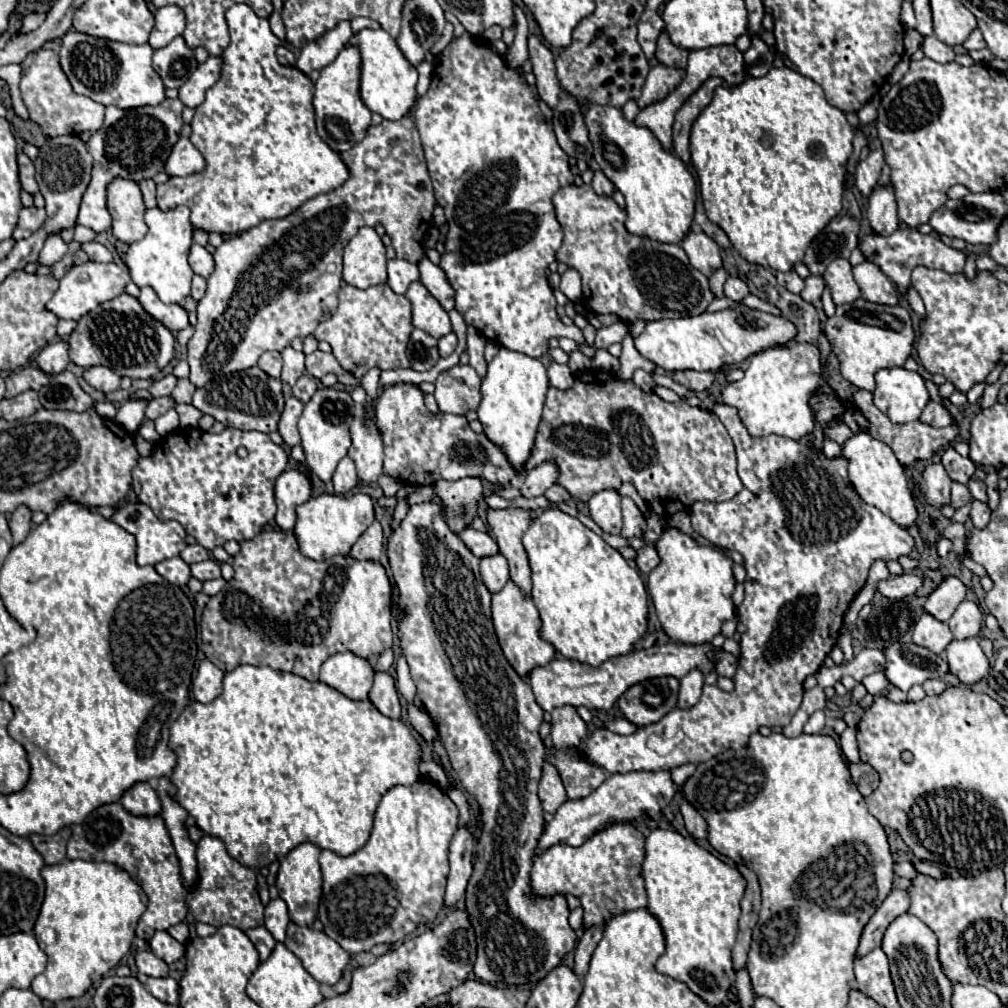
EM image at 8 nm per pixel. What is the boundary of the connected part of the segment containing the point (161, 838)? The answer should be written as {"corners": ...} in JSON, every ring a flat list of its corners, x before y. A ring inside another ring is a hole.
{"corners":[[118,802,104,804,88,814,82,824,72,826,72,836,68,840,68,858,104,860,128,868,130,876,142,886,148,896,148,910,138,920,136,928,138,938,150,940,156,930,168,930,170,926,186,918,188,908,180,864,162,816,134,816,126,812]]}

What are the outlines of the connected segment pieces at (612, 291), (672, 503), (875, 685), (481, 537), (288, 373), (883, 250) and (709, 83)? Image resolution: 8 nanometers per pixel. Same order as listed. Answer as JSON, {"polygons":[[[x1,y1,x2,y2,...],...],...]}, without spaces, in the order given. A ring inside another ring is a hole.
{"polygons":[[[582,184,578,186,566,186,560,188,552,198,556,220,562,226,564,240,560,250,556,252,556,260,564,262,566,266,578,270,582,276,582,292,584,292,584,304,588,310,596,314,618,314,624,322,636,322,638,318,650,320,662,320,662,318,682,318,682,316,698,316,706,312,708,304,716,298,710,290,708,276,704,276,700,270,696,270,690,262,686,252,680,248,680,244,664,244,646,236,630,234,624,226,626,212,618,208,618,204,608,196,598,196,592,186]],[[604,370,576,376,574,386,566,392,552,386,548,388,534,454,530,456,530,466,526,466,526,472,544,460,558,462,558,484,562,484,578,500,586,502,600,490,618,490,622,482,632,482,638,494,660,516,670,516,680,510,686,512,696,500,724,502,734,498,744,488,736,472,732,438,716,414,702,408,692,408,684,400,664,402,652,392,642,392,632,380,620,382,614,378,614,374]],[[876,672,876,674,866,676,866,678,862,680,862,684,866,686,866,690,868,690,872,696,882,694,882,692,890,686,890,682,888,682,888,678,886,678,886,674,884,674,884,672]],[[464,528,460,532,460,538,472,550,472,554,478,556,478,558,484,558,484,556,490,556,490,554,498,552,498,544,490,538,488,532,480,532,480,530,474,530,474,528]],[[290,346,282,350,282,384,284,384,284,396,290,396,294,382,306,372,304,368,304,352,296,352]],[[898,228,890,236,882,236,882,234,876,234,876,232,864,234,858,242,858,248,860,248,860,252,864,254,866,260,870,260,870,262,874,262,882,268,882,272,896,284,896,288,902,296,906,296,910,286,912,286,910,274,912,274,914,266,922,264,922,266,944,270,948,274,962,274,964,272,964,262,966,262,964,254,960,250,954,250,954,248,946,246,938,236,920,234,914,228]],[[708,78,698,92,694,92,684,106,678,110,676,114,676,122,674,122,674,132,672,132,672,152,684,162,690,164,690,146,688,146,688,138,690,138,690,128,694,124,694,120,700,116,700,112,712,102,714,90,722,86,720,78]]]}

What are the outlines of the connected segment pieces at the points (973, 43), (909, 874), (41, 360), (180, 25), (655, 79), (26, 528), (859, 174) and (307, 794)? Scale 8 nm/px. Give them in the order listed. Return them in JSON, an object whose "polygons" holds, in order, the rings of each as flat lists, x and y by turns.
{"polygons":[[[976,28,972,30,972,34,966,38,966,42,962,44,966,50,980,50,980,48,986,48,986,42,982,40,982,32]],[[912,862,895,863,894,872,899,877,908,879,914,879,918,876,918,872]],[[58,340,54,344,48,344,46,348,40,350,38,358,36,358,40,370,44,370,46,374,54,376,66,370,66,366,70,364,70,356,68,356,68,342]],[[174,4,162,6,154,14,154,18,156,18,156,24,154,24,154,30,148,40,148,44,152,44,154,50,158,50,158,46,166,46,166,42,170,42,172,38,176,38,184,32,186,14,180,6,174,6]],[[654,66,642,86,642,94,638,98,638,106,640,108,646,108,654,102,660,102,664,100,672,90,676,90,682,80,684,80,686,72,684,70,678,70,678,68,668,68,668,66]],[[18,506,14,512,12,512,12,518,10,518,10,530,12,530,12,538,14,538,14,544,22,542,26,538,26,534,30,532,32,528,32,510,28,506]],[[872,138,870,140,870,146,872,146,870,156,866,160,858,162,856,172,854,172,856,188,858,188,858,192,864,198,868,198,872,194,872,190,876,188,878,178,880,178,880,172,882,172,882,166,884,166,884,154,882,154,882,146,880,146,878,138]],[[238,666,236,670,228,672,224,676,224,692,210,704,192,702,184,708,180,718,170,726,170,748,178,756,178,764,170,776,172,784,176,786,176,798,180,806,184,806,200,826,202,832,220,838,226,844,228,854,238,860,244,866,260,868,268,866,272,860,282,860,294,846,302,842,312,842,318,848,326,848,336,852,338,856,350,856,356,850,360,850,370,832,372,832,372,820,374,812,378,808,380,798,394,786,412,786,420,780,420,758,422,758,422,746,414,736,414,730,404,720,394,720,384,714,370,702,370,700,350,700,338,690,330,688,324,682,308,682,302,676,278,672,268,666]]]}

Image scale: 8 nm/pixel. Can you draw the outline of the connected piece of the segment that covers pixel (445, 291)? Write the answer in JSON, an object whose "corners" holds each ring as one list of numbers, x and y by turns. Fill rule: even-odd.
{"corners":[[424,256,418,262,420,268,420,282,430,290,430,294,442,304,444,310,452,310,454,308,454,290,444,274,444,270,436,264,432,264,428,260,428,256]]}

